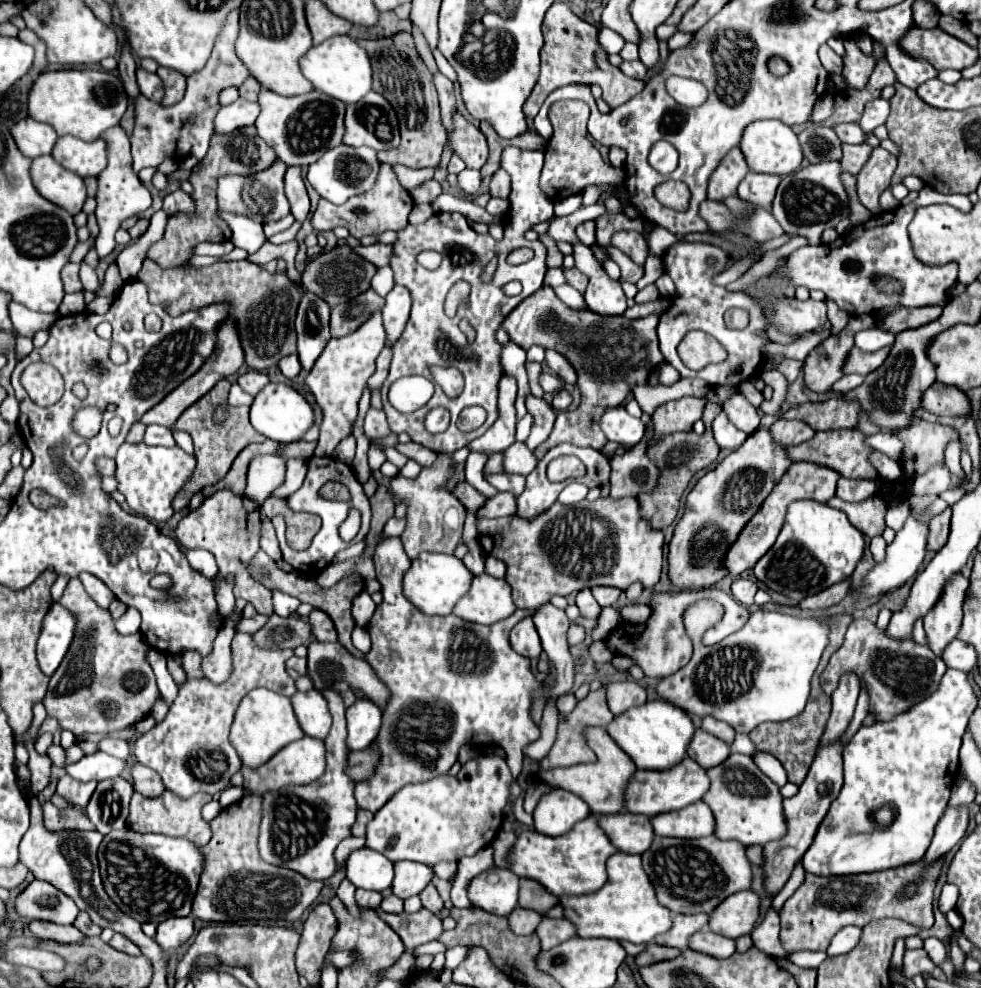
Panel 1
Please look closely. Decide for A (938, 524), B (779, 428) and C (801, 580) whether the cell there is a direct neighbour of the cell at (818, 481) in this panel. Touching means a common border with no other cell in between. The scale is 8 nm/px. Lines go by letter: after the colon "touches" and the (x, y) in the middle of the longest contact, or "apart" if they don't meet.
A: apart
B: apart
C: touches (783, 523)

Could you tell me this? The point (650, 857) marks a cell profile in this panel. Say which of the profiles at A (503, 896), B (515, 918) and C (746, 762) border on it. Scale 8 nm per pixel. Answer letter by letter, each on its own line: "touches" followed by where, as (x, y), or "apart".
A: apart
B: apart
C: touches (730, 839)

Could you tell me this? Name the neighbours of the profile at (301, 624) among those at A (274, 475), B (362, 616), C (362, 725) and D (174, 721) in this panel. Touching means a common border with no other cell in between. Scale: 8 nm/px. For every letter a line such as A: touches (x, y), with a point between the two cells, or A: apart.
A: apart
B: apart
C: apart
D: touches (269, 647)

